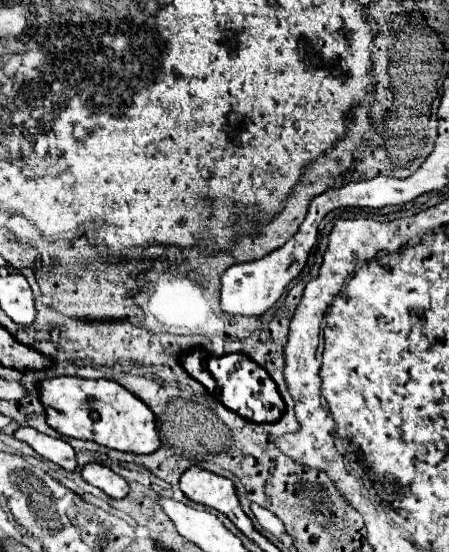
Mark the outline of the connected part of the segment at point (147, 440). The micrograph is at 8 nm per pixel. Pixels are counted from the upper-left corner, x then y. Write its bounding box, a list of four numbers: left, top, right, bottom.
[40,376,160,454]

